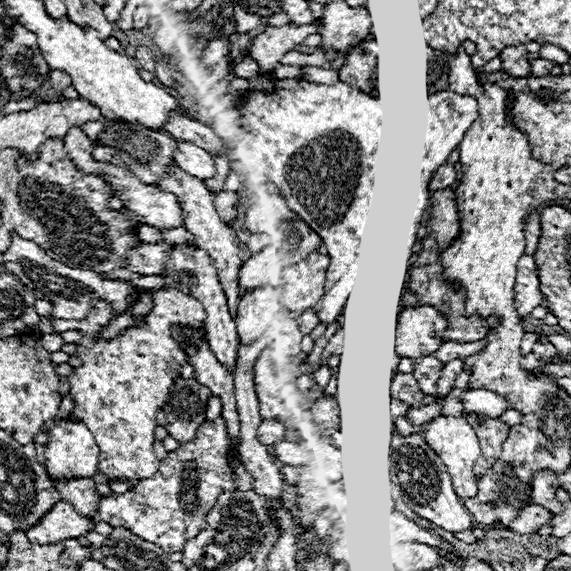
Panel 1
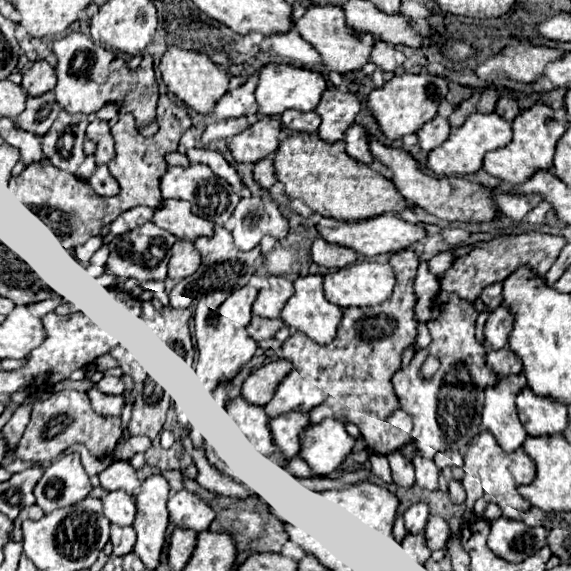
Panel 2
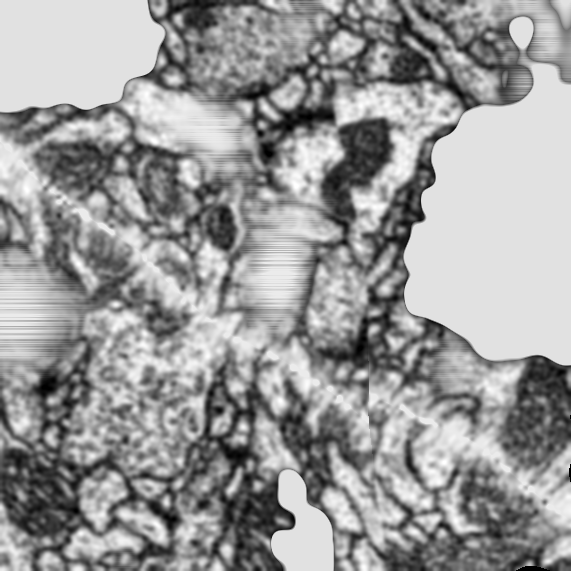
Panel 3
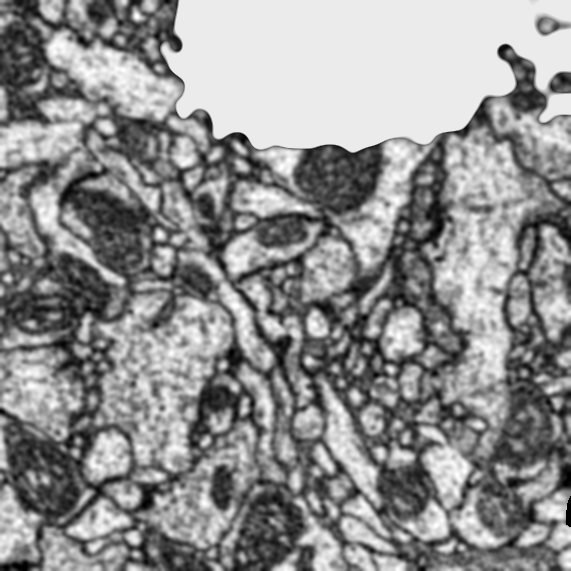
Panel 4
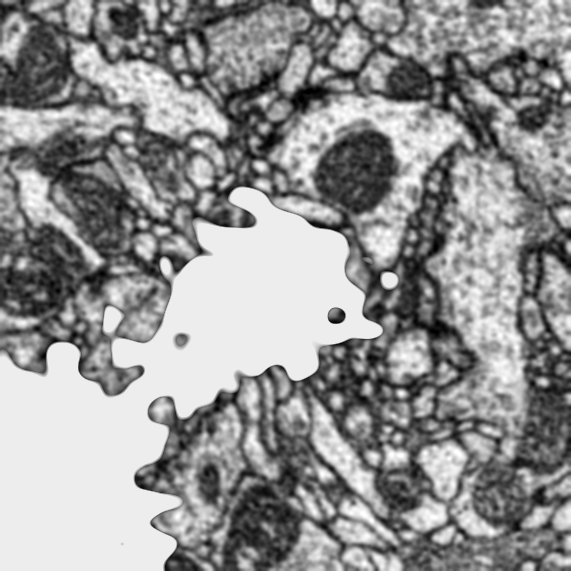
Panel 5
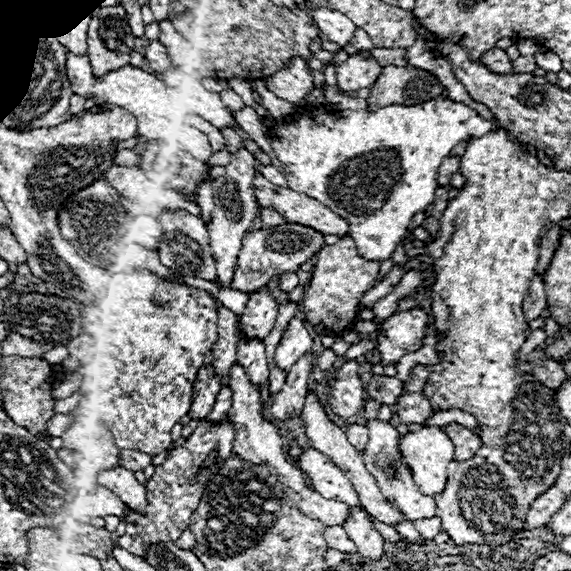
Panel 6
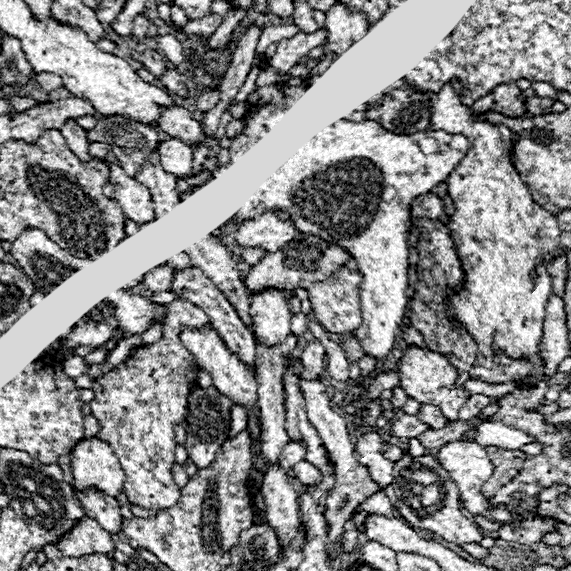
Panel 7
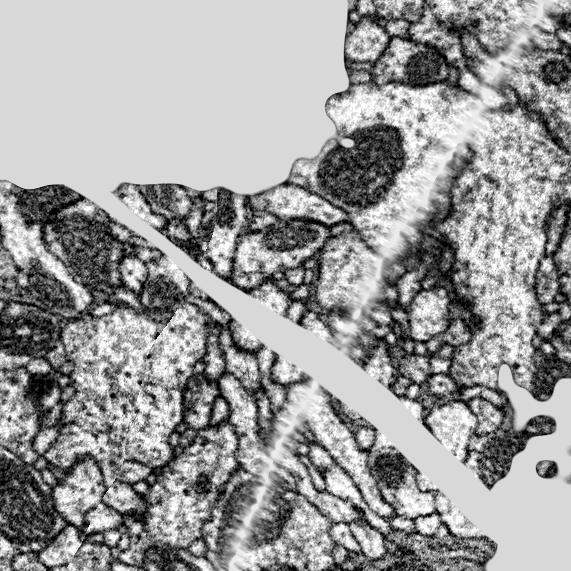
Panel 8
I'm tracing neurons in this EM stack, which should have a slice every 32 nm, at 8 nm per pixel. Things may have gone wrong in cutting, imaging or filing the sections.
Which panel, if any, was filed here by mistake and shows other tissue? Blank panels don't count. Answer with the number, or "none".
2

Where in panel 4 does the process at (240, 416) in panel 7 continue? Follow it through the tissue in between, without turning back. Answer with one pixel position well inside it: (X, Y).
(245, 406)

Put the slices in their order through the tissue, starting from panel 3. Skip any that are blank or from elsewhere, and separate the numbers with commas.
3, 6, 8, 5, 4, 1, 7

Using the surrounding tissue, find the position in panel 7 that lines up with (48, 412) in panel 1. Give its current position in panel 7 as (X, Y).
(70, 436)

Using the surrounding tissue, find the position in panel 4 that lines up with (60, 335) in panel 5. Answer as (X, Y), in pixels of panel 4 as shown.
(76, 352)

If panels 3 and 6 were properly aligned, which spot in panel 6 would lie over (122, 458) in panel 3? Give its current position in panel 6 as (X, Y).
(115, 431)

